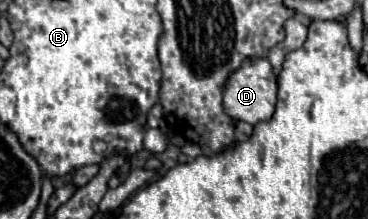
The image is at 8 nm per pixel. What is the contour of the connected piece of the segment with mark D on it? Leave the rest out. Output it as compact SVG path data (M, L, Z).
M250 57L246 59L226 81L224 85L224 111L226 115L238 119L238 121L246 121L250 125L256 125L258 121L268 121L274 113L274 105L276 105L276 75L270 67L270 63L262 57Z

